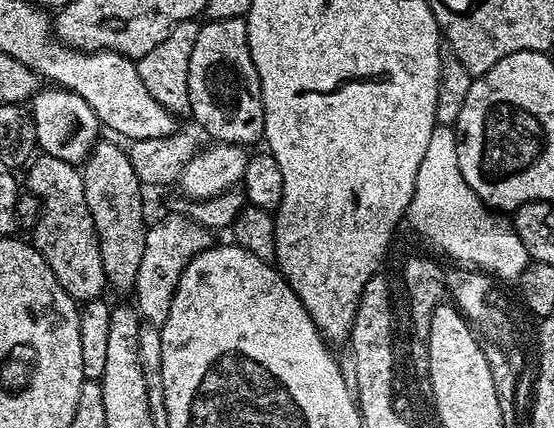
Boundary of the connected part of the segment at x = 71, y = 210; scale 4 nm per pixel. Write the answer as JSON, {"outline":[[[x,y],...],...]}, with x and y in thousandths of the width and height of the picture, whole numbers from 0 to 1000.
{"outline":[[[69,362],[52,379],[45,404],[49,437],[76,467],[76,500],[70,502],[69,519],[61,526],[58,570],[72,586],[72,596],[79,596],[87,624],[94,624],[108,671],[116,671],[121,689],[143,708],[182,696],[190,687],[184,682],[193,682],[195,675],[188,643],[188,605],[181,605],[173,530],[166,521],[166,502],[159,493],[159,474],[152,465],[152,428],[146,402],[116,371]]]}

